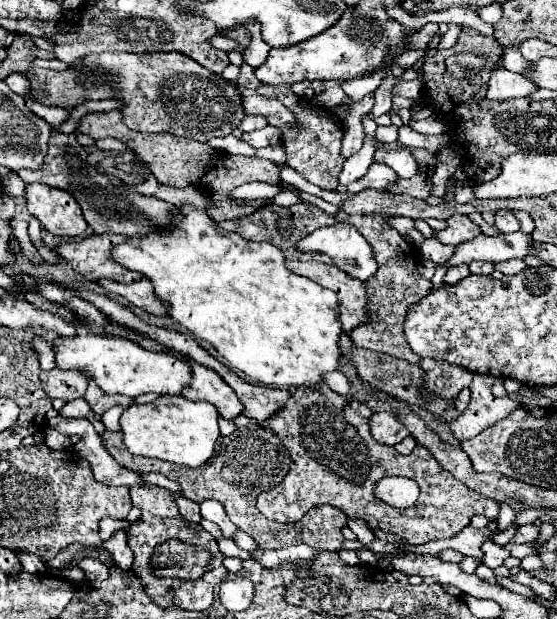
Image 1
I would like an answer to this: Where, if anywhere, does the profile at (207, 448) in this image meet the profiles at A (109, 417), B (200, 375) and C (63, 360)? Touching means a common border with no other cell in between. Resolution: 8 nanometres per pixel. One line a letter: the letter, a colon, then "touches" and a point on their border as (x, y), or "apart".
A: touches (119, 420)
B: touches (201, 400)
C: touches (171, 394)

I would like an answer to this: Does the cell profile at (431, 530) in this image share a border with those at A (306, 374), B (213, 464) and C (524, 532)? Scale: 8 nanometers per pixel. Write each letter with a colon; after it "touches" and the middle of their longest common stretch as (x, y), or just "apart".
A: touches (310, 386)
B: touches (282, 480)
C: apart

